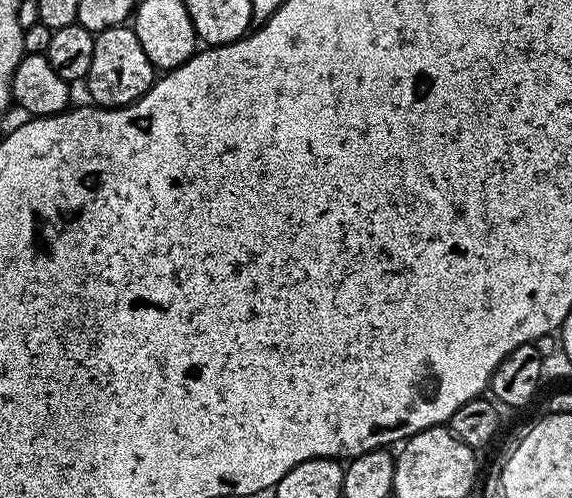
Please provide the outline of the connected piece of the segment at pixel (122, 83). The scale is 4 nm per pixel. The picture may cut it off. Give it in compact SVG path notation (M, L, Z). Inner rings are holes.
M120 26L98 33L97 43L93 46L93 63L85 81L87 92L100 108L124 108L139 100L155 84L157 69L145 58L141 42L137 42L134 27Z

